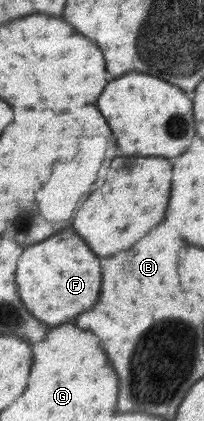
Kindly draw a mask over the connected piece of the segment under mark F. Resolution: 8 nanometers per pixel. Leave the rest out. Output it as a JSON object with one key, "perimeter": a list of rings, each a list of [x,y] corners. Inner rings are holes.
{"perimeter":[[[65,229],[25,251],[17,269],[17,285],[29,311],[33,311],[41,323],[55,327],[93,309],[101,297],[101,271],[101,259],[89,251],[87,241],[75,229]]]}

